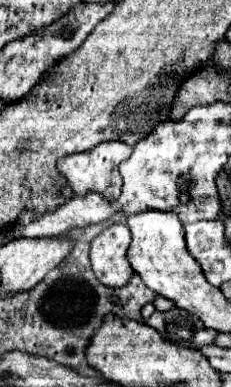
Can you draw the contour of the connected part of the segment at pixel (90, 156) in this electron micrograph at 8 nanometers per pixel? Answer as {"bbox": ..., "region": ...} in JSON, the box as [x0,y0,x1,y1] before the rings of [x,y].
{"bbox":[58,141,132,201],"region":[[[104,141],[96,147],[92,147],[90,151],[66,155],[64,159],[58,161],[58,171],[68,179],[74,195],[98,193],[106,201],[116,201],[116,197],[120,197],[120,191],[114,191],[114,187],[110,185],[110,175],[114,175],[118,165],[122,161],[126,161],[130,155],[132,155],[132,147],[128,143],[124,143],[124,141]]]}

